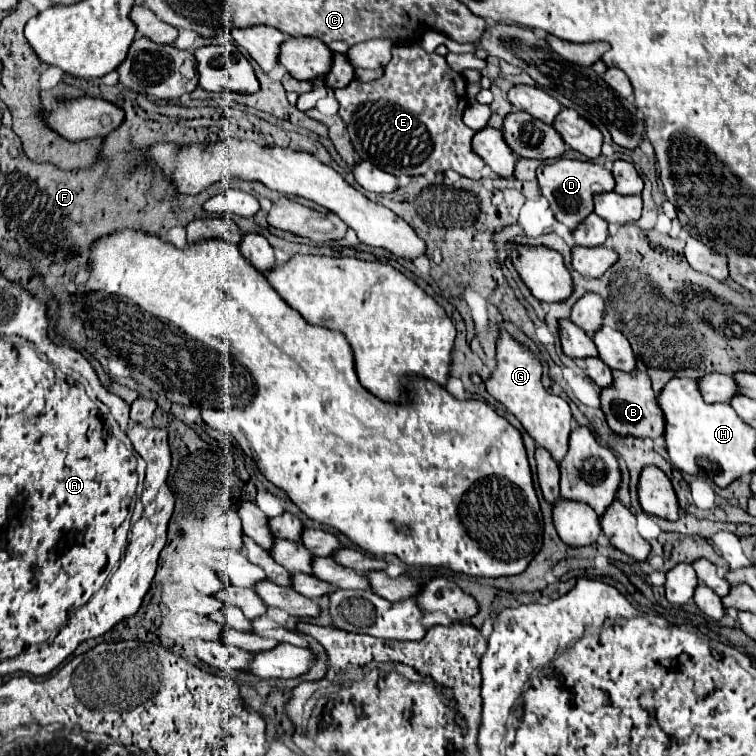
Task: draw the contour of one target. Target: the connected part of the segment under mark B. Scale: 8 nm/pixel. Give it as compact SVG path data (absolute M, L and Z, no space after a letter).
M614 371L614 385L610 389L602 389L602 411L608 419L608 425L618 435L632 437L664 437L664 413L656 403L656 393L652 391L652 383L648 375L642 371L622 373Z

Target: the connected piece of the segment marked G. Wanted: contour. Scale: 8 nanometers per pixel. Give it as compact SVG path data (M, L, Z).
M500 329L496 341L496 369L490 373L490 379L484 383L486 391L502 403L530 433L538 447L544 447L552 453L554 461L562 461L568 453L568 437L572 429L572 411L570 405L556 395L550 395L542 385L542 363L540 359L522 343L518 343L508 331Z

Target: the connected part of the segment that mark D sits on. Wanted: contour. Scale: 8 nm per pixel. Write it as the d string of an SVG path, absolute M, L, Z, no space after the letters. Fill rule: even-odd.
M560 159L552 165L540 165L536 169L536 177L538 177L540 191L548 199L554 217L572 231L594 211L594 201L592 201L594 195L608 193L614 189L612 173L606 167L590 163L590 161Z

